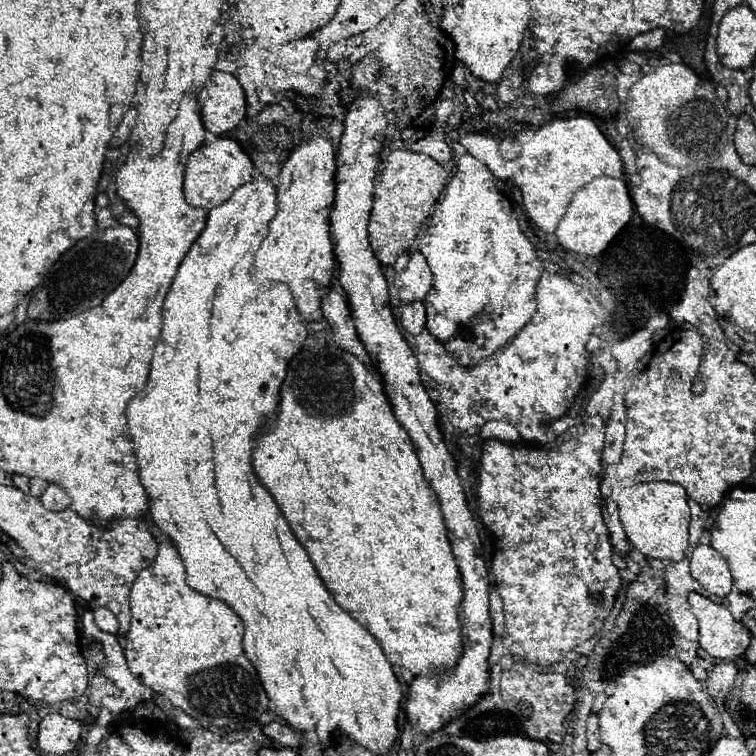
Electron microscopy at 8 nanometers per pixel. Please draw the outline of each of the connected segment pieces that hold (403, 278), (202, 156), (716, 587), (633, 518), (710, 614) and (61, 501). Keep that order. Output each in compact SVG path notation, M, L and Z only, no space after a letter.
M420 251L410 253L410 261L406 269L402 269L394 277L394 287L398 291L398 297L402 303L412 303L412 301L424 301L432 287L432 271L428 279L428 263Z
M218 137L218 141L206 143L190 155L186 163L186 177L184 177L186 201L192 207L210 211L216 205L228 201L234 189L242 183L248 183L250 179L252 179L252 161L248 153L244 153L244 149L240 149L240 145L234 139Z
M698 545L690 557L690 575L710 593L726 597L732 589L732 575L724 557L710 545Z
M648 481L630 485L616 495L620 509L620 521L624 525L628 541L646 557L682 561L688 549L688 523L690 507L686 491L678 483Z
M688 595L690 609L698 617L698 647L710 657L728 661L744 653L744 641L740 637L740 625L734 621L730 611L704 595Z
M50 483L50 485L48 485L48 489L46 489L44 495L40 497L40 501L44 503L46 509L52 509L52 511L70 507L70 497L68 497L68 493L66 493L60 485L56 485L56 483Z

